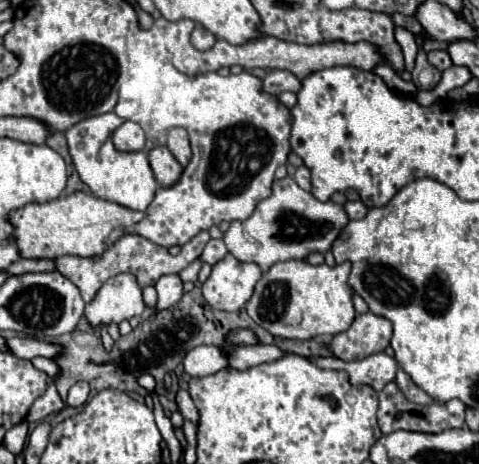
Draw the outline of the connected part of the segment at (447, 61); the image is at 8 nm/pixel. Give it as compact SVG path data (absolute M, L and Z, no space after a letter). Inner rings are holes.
M431 51L431 53L427 53L427 59L429 59L429 63L431 63L433 67L437 67L439 71L445 71L445 69L449 69L449 67L453 65L447 51Z

